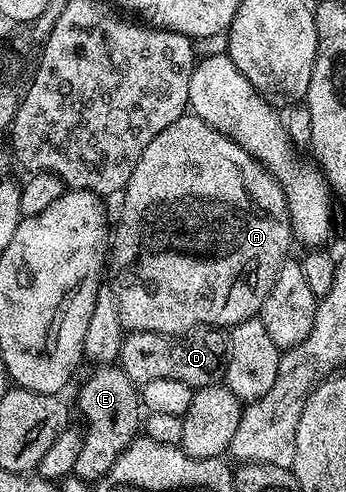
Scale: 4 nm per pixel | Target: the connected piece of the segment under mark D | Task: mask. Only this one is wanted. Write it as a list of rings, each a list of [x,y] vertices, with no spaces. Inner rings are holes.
[[[198,328],[183,334],[134,330],[126,333],[121,344],[119,365],[134,384],[147,380],[183,380],[183,384],[196,388],[218,385],[224,379],[228,359],[229,339],[221,328]]]

